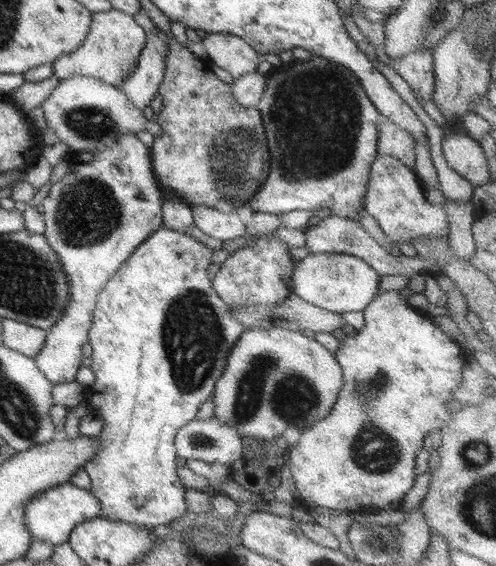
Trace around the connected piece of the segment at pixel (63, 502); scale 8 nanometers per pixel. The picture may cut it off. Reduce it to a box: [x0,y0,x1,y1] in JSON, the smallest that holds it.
[24,481,100,545]

